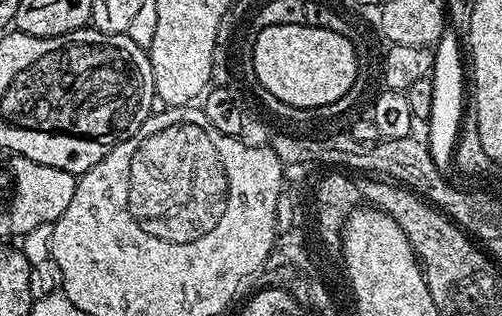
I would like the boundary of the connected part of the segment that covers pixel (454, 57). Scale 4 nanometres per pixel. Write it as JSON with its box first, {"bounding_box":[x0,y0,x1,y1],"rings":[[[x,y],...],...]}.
{"bounding_box":[427,28,467,171],"rings":[[[451,28],[444,29],[441,38],[434,45],[434,66],[430,74],[433,82],[433,105],[430,110],[430,118],[427,121],[427,133],[430,156],[439,169],[448,171],[454,163],[454,153],[461,131],[461,122],[465,107],[465,86],[467,87],[467,74],[465,60],[461,58],[460,35]]]}

